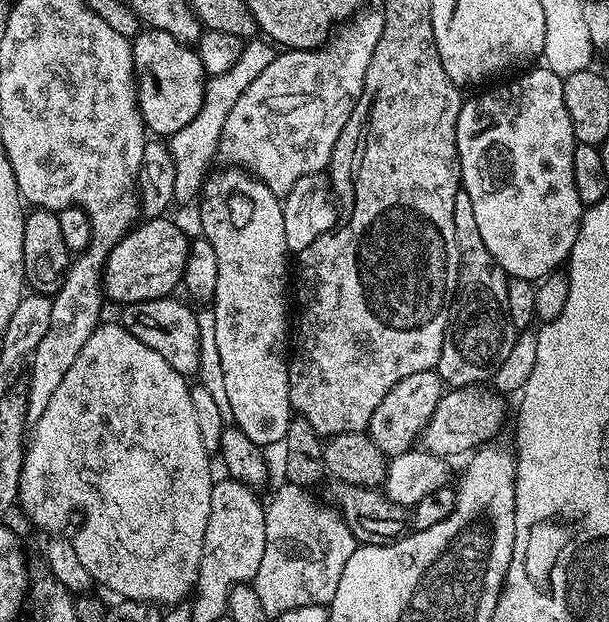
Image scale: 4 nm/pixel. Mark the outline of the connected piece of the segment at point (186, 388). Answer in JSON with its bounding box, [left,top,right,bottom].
[19,323,215,606]

